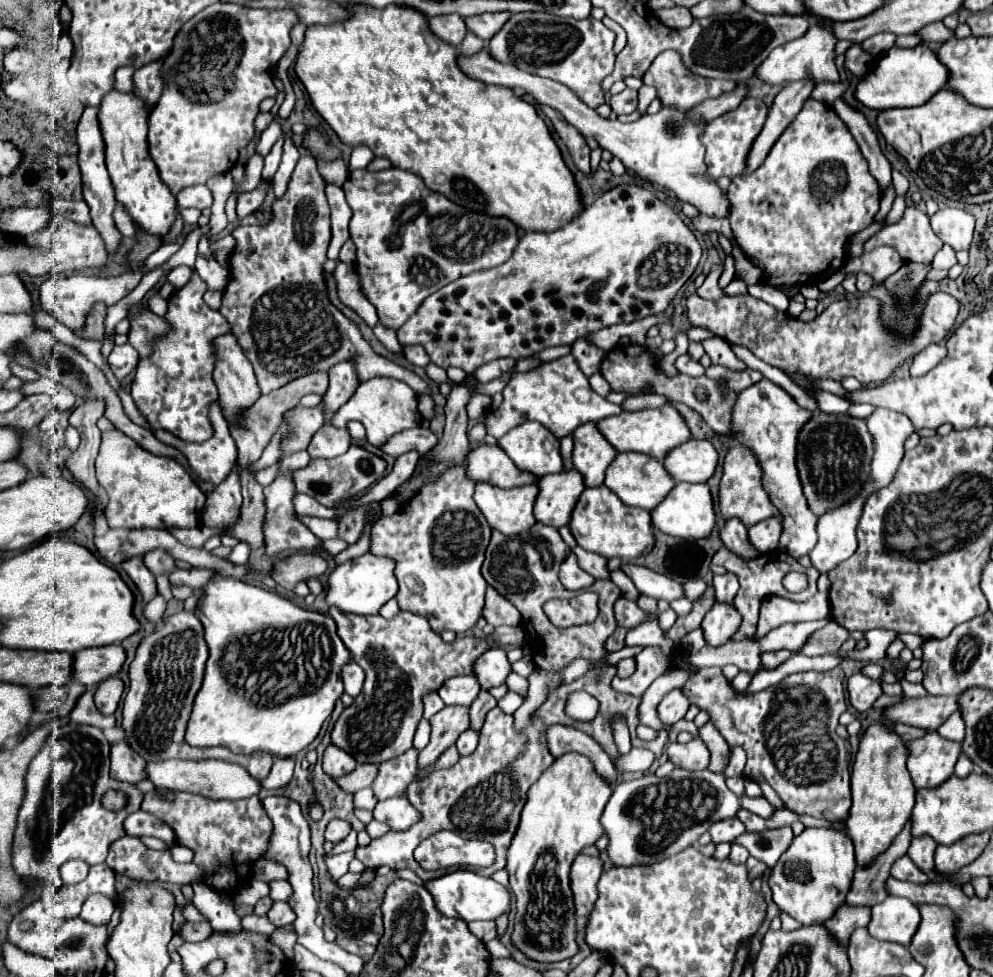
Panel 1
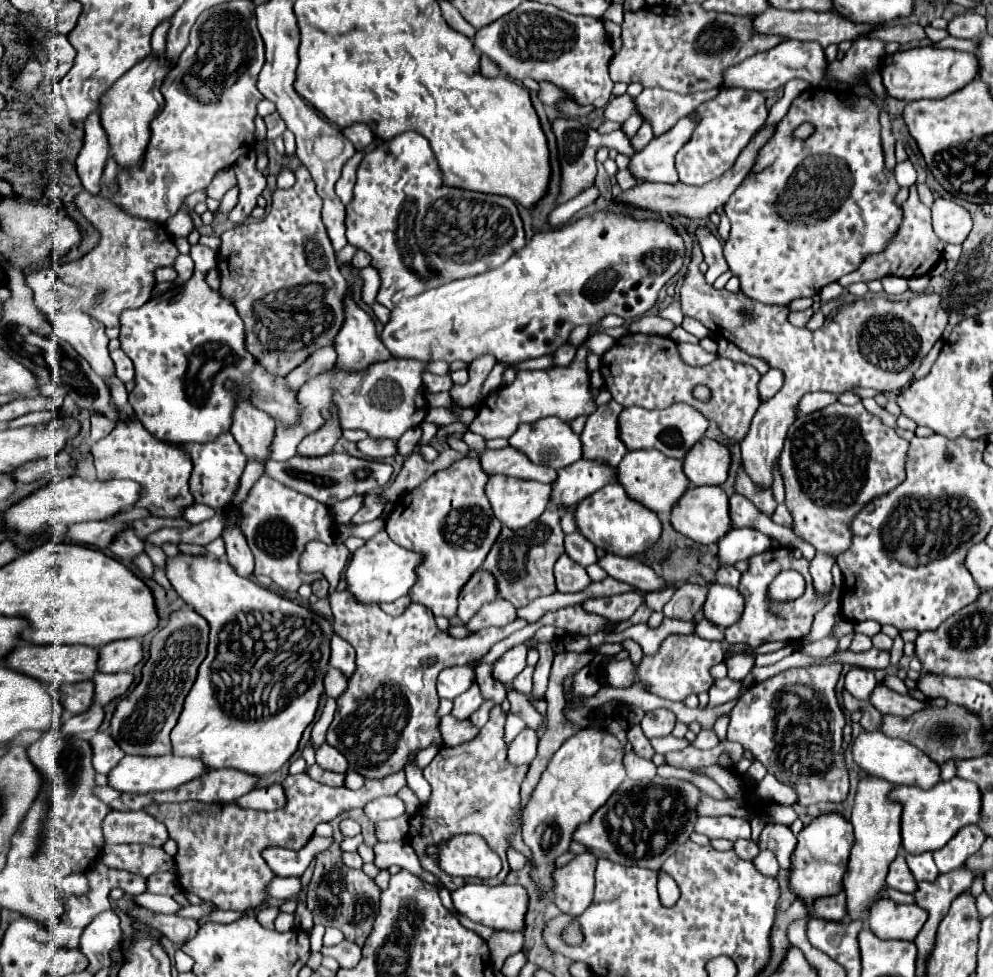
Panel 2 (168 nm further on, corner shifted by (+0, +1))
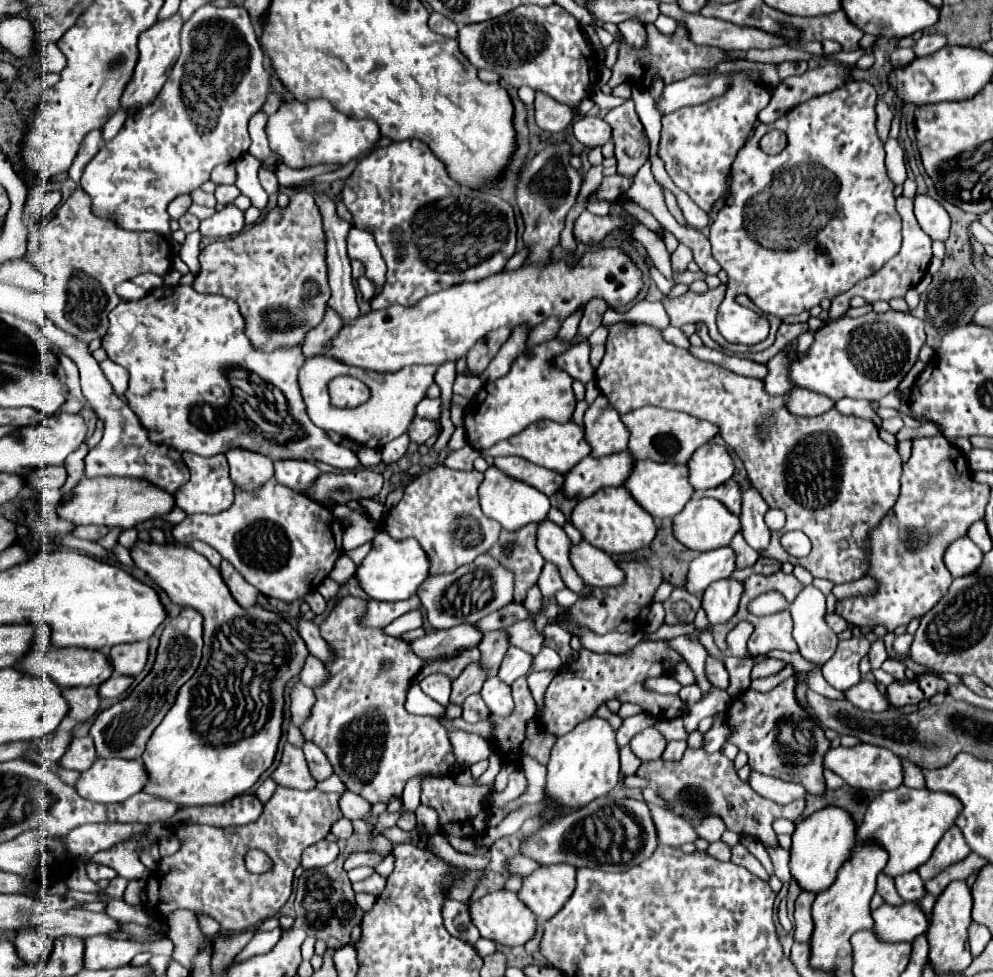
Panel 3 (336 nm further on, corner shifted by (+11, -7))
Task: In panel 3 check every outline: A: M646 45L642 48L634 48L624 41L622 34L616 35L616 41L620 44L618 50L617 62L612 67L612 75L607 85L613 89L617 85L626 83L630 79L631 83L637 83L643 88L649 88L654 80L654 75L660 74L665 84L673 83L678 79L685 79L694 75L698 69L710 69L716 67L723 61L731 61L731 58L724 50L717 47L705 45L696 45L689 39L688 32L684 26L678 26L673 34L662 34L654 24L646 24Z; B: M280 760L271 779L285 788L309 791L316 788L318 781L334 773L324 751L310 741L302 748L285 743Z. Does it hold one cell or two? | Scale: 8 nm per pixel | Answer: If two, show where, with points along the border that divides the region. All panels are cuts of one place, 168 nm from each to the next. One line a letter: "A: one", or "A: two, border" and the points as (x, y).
A: one
B: two, border (302, 748), (309, 773), (317, 781)

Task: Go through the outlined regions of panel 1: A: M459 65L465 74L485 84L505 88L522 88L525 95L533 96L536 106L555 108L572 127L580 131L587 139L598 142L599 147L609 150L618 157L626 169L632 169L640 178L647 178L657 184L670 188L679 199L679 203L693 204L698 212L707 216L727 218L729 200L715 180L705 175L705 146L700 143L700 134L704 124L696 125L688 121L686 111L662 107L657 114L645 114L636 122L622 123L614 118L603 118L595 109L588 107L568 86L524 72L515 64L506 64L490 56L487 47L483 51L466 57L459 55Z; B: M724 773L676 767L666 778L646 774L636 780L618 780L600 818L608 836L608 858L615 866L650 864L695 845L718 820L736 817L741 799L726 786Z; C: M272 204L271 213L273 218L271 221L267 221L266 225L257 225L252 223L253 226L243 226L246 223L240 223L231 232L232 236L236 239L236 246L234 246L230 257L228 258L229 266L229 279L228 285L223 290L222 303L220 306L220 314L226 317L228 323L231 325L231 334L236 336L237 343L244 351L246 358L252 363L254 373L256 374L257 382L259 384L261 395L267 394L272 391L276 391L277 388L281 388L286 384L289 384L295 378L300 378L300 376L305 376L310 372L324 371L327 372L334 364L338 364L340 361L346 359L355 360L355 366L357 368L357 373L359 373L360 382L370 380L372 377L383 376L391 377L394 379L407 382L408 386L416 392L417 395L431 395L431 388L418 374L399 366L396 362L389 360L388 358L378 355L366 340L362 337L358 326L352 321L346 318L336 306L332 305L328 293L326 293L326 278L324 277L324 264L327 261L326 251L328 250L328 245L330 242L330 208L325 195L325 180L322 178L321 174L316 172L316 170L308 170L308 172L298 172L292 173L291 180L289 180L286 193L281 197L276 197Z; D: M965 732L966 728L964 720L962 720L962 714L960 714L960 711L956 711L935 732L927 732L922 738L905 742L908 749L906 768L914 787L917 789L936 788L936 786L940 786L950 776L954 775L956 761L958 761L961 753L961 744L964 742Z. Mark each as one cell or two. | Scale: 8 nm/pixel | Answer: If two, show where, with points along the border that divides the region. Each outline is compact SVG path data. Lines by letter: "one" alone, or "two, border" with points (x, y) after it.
A: one
B: one
C: one
D: two, border (936, 731), (942, 736), (953, 739), (960, 744)

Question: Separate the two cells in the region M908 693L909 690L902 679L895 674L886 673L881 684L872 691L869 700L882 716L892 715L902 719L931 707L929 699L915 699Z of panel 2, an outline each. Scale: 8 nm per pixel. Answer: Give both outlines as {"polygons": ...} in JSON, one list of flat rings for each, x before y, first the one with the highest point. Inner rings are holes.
{"polygons":[[[886,673,886,676,881,682,881,685,888,686,889,689,896,691,900,694,908,694,909,690,904,684,904,681,898,678,895,674]],[[881,684,875,687,869,700,882,716,892,715,902,719,907,719,917,711,931,707,927,698,915,699,908,694,900,694]]]}

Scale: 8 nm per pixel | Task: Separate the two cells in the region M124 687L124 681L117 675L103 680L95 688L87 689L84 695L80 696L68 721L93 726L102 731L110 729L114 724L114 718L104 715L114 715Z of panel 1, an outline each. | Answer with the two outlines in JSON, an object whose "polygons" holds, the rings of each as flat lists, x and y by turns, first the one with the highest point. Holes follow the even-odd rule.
{"polygons":[[[113,676,97,684,94,688,93,699,96,708,106,715,114,715,118,703,124,692,124,681,120,677]],[[94,688,87,689,83,696,80,696,74,710,70,713,69,720,75,724,88,725,99,728,100,730,110,729,114,724,114,718,104,716,100,709,96,708,93,692]]]}

